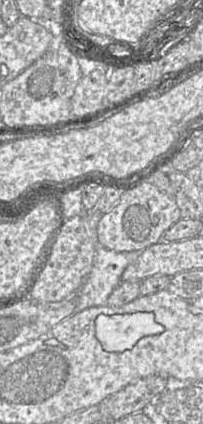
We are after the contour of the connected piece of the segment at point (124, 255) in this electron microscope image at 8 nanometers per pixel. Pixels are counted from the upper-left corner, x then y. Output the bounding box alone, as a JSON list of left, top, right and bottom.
[76,245,142,312]

